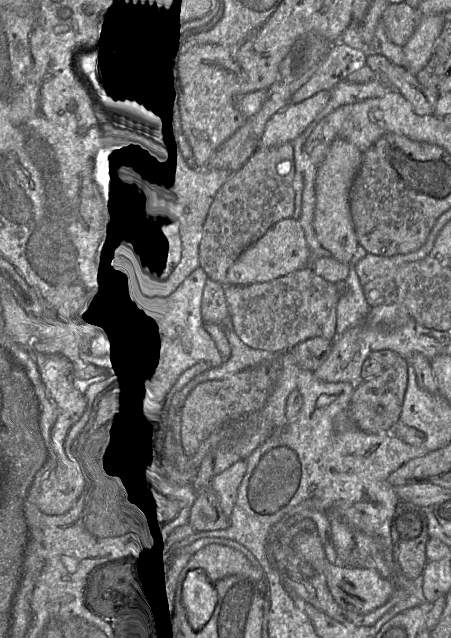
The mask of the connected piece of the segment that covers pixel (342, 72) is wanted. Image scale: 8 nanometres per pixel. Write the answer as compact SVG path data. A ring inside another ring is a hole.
M341 39L332 43L324 60L311 77L293 95L292 103L299 103L320 91L331 91L340 81L366 65L367 53L346 45Z

